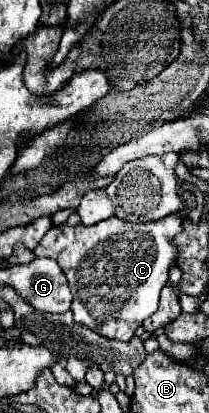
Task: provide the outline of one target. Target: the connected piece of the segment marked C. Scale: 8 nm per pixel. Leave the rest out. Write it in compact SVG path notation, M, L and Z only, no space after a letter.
M178 192L182 210L154 222L126 222L116 216L94 226L56 226L46 232L34 250L35 256L48 256L58 262L72 290L74 320L94 332L130 340L134 330L158 308L160 290L168 282L170 266L178 264L178 246L174 238L184 230L186 196Z

